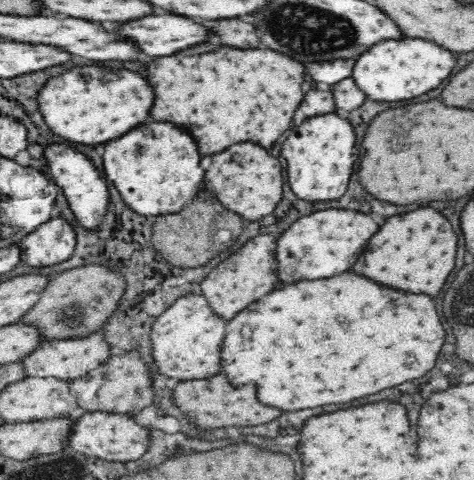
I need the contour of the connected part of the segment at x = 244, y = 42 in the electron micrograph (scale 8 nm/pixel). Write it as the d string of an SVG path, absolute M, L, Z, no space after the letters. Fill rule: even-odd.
M220 20L212 30L218 32L218 36L224 40L224 44L234 48L260 48L262 40L258 36L258 30L250 22L242 20Z

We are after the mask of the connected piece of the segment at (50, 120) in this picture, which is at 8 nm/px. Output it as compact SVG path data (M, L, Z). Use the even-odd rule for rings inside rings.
M102 66L74 68L48 84L38 94L38 110L52 134L76 144L104 144L124 136L148 118L152 106L152 88L136 72L108 70Z

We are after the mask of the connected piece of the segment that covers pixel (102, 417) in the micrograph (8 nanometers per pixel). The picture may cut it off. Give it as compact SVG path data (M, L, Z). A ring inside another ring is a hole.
M94 412L84 414L80 418L72 418L68 427L68 446L76 448L76 452L84 452L84 456L108 460L108 462L130 462L136 460L146 452L146 432L144 428L136 426L130 418L124 414L106 414L106 412Z

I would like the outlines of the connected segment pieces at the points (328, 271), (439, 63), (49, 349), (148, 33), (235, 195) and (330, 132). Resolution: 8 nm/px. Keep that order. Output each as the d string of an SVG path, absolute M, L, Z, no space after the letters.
M322 210L296 220L276 240L276 262L278 280L282 284L294 284L300 280L318 280L342 274L348 270L364 250L364 244L376 232L372 218L360 212L348 210Z
M388 40L384 44L372 46L368 52L360 54L354 62L352 80L356 86L366 92L370 100L378 102L396 102L396 100L410 100L420 94L434 90L444 78L450 76L454 68L456 56L434 42L428 40Z
M100 330L90 336L86 336L86 338L80 338L80 340L42 340L38 348L35 348L28 356L25 356L20 363L28 377L52 377L60 380L74 380L78 376L88 374L90 370L94 370L100 364L103 364L112 355L113 351L110 350L107 342L103 339Z
M166 14L148 16L144 20L134 20L120 28L124 36L132 36L140 42L150 56L170 56L188 46L208 42L212 32L202 22L194 22L188 16Z
M248 142L234 144L224 152L202 158L202 168L206 190L228 210L244 218L260 220L262 216L268 216L282 200L282 164L272 158L266 148Z
M336 114L310 118L292 130L284 142L280 156L286 160L286 180L300 200L336 200L346 192L354 162L358 160L354 130L348 120L342 120Z

